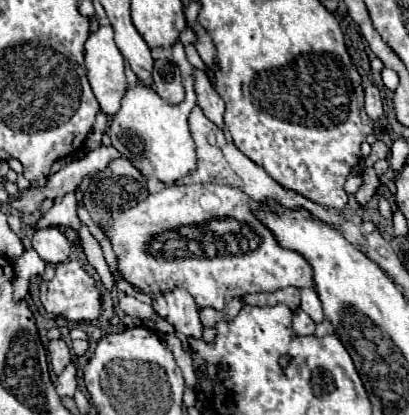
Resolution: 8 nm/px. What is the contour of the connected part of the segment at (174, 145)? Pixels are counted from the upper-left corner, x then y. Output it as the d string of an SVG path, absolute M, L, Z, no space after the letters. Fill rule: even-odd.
M176 41L172 47L173 61L178 65L185 88L185 99L180 105L170 105L160 96L140 83L136 87L128 89L120 111L114 115L110 125L110 139L112 145L126 157L130 163L146 177L146 179L158 179L166 185L172 185L178 179L184 179L188 173L196 169L196 149L194 141L188 131L188 115L190 109L196 105L196 95L192 87L192 65L186 63L184 45Z

